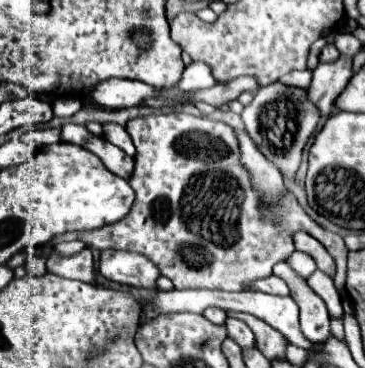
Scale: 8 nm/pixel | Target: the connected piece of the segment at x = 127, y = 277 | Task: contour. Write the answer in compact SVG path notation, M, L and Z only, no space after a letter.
M101 251L99 273L109 281L147 289L155 289L155 279L159 277L157 267L145 255L131 251Z

